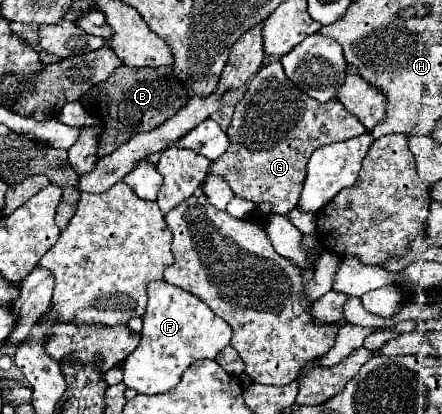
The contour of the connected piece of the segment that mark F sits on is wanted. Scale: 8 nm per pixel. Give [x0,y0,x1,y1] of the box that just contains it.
[123,282,231,394]

